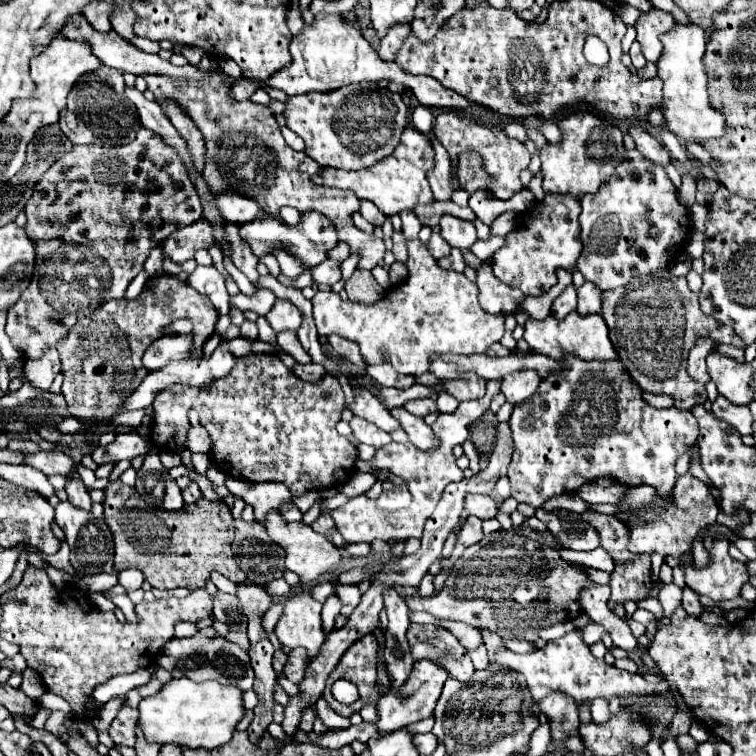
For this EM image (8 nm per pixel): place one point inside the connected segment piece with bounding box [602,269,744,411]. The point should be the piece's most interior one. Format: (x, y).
(654, 321)

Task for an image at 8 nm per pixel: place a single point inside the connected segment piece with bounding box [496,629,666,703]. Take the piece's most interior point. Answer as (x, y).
(566, 665)

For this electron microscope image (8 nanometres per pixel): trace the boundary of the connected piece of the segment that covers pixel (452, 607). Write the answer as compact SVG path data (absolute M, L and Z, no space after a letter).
M528 523L516 527L516 529L500 529L492 535L484 535L480 543L468 547L464 555L454 563L450 577L444 583L444 589L436 597L420 597L416 595L402 595L408 609L412 611L428 611L440 619L452 619L462 621L474 627L484 627L484 613L490 613L490 623L486 625L490 631L498 633L506 639L526 639L536 641L538 631L544 627L550 627L554 623L562 623L568 619L574 619L580 611L578 605L578 593L592 585L592 581L570 561L564 561L558 553L558 549L540 549L542 535L528 527Z

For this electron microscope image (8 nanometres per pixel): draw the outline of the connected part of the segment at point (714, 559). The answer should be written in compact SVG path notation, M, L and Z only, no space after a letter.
M728 537L716 539L708 553L710 559L704 567L696 567L694 561L680 563L680 569L684 571L684 581L694 593L708 595L716 601L734 599L740 595L740 589L750 575L744 563L730 557L728 545Z

